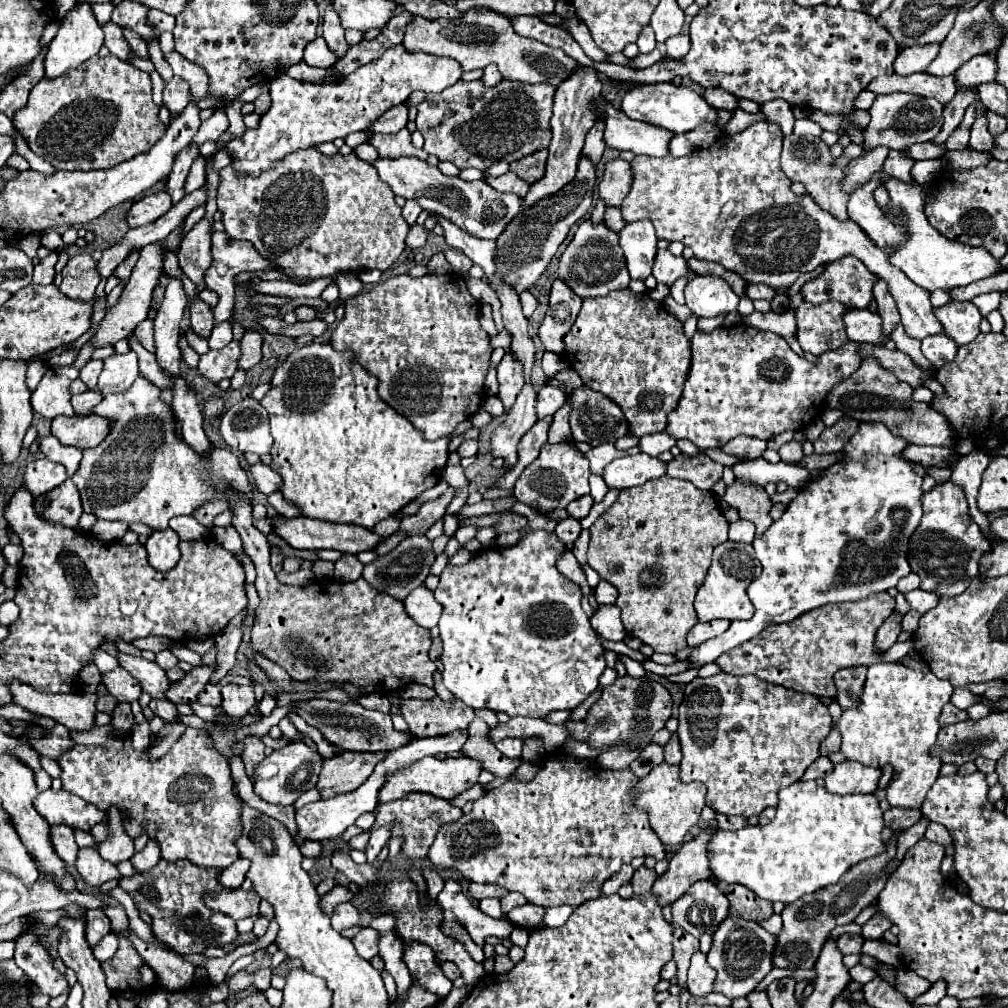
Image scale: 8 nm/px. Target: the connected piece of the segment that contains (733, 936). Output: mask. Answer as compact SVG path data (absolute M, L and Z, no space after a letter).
M726 917L712 937L712 949L708 953L708 965L716 971L714 991L726 997L746 997L772 969L774 935L766 933L758 923L742 917Z

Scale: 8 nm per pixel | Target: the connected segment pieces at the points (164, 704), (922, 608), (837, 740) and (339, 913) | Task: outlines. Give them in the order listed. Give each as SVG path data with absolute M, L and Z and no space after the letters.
M168 699L166 701L150 701L150 709L154 711L154 715L162 717L166 723L174 723L176 717L178 717L178 711L174 707L174 703L170 703Z
M916 589L906 593L906 599L910 603L912 609L916 609L920 615L924 615L926 611L934 609L938 605L939 598L936 593L927 594L926 591Z
M832 730L828 737L823 740L820 745L820 755L828 756L833 752L837 752L840 749L841 745L841 736L836 730Z
M342 903L342 905L336 905L334 913L332 913L332 927L336 931L342 931L342 929L348 929L348 927L354 927L360 919L360 911L356 905L352 903Z

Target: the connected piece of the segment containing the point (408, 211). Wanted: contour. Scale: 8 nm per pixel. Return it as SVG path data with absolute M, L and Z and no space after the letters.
M406 201L406 205L402 207L402 215L408 225L414 225L420 213L422 213L422 207L418 207L414 201Z

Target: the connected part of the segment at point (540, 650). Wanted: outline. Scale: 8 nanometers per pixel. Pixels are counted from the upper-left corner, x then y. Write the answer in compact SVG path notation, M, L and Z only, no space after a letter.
M530 531L526 533L514 547L488 547L478 551L466 565L454 567L454 565L446 565L446 569L440 575L440 583L434 591L436 601L444 607L442 617L438 621L440 627L440 639L444 643L444 651L442 651L442 665L444 665L444 685L466 705L470 705L472 709L492 709L492 711L504 711L508 717L544 717L552 711L558 709L574 709L578 707L596 687L598 687L598 679L606 667L604 661L604 647L598 643L598 635L594 633L594 629L590 627L588 615L582 611L580 607L580 597L582 591L576 583L568 581L566 577L562 577L556 569L556 559L566 551L564 543L558 541L558 537L554 533L546 533L546 531Z

